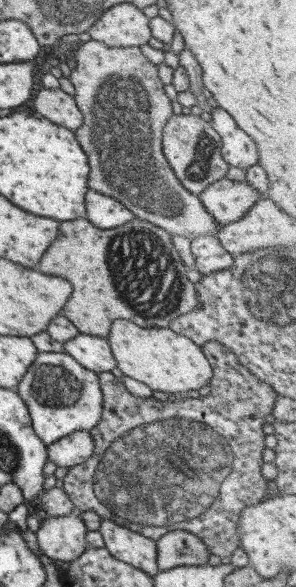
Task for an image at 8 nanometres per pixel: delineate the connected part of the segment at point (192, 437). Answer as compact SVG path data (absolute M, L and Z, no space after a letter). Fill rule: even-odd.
M206 342L206 343L205 343L205 344L204 344L204 345L203 345L203 346L202 346L202 348L201 348L201 352L202 352L202 355L203 355L203 356L204 356L204 357L205 357L205 358L206 358L206 361L208 361L208 362L209 362L209 364L210 364L210 366L212 366L212 378L211 378L211 380L210 380L210 382L208 382L208 386L209 386L209 389L210 389L210 391L209 391L209 392L208 392L208 394L206 394L206 395L205 395L205 396L203 396L203 397L197 397L197 398L190 398L190 397L187 397L187 396L185 396L185 395L177 395L177 397L176 397L176 400L174 400L174 401L167 401L167 400L165 400L165 401L160 401L160 400L154 400L154 398L152 398L152 396L151 396L151 397L146 397L146 398L144 398L144 397L142 397L142 398L140 398L140 397L135 397L135 396L133 396L133 395L132 395L132 394L130 394L130 393L129 393L129 392L128 392L128 391L127 391L127 390L126 390L126 389L125 389L125 388L124 388L124 385L123 385L123 384L122 384L122 380L120 380L120 378L118 378L118 377L115 377L115 376L113 376L113 375L112 375L112 374L111 374L111 373L109 373L109 372L101 372L101 373L97 373L97 378L98 378L98 384L99 384L99 386L100 386L100 390L101 390L101 394L102 394L102 412L101 412L101 414L100 414L100 417L99 417L99 422L98 422L98 423L97 423L97 425L96 425L96 426L94 426L94 427L93 427L93 429L90 429L90 430L89 430L89 431L88 431L88 433L90 433L90 437L92 437L92 442L93 442L93 451L92 451L92 454L91 454L91 455L90 455L90 456L89 456L89 457L88 457L88 458L87 458L87 459L86 459L86 460L85 460L85 461L84 461L84 462L81 462L81 463L78 463L78 464L76 464L76 465L74 465L74 466L72 466L72 467L68 467L68 468L67 468L67 471L66 471L66 474L65 474L65 475L64 475L64 476L63 476L63 484L62 484L62 490L63 490L63 491L64 491L64 492L65 492L65 493L66 493L66 494L67 494L67 495L68 495L68 498L69 498L69 499L70 499L70 502L71 502L71 503L72 503L72 504L73 504L73 508L74 508L74 511L75 511L75 512L77 512L77 513L78 513L78 512L80 512L80 511L81 511L81 512L86 512L86 510L94 510L94 512L96 512L96 514L98 514L98 516L99 516L99 517L100 517L100 518L101 518L101 519L102 519L102 518L108 518L108 519L110 519L110 522L115 522L115 523L117 523L117 524L118 524L118 526L122 526L122 527L126 527L126 530L132 530L132 531L137 531L137 532L138 532L138 534L142 534L142 535L144 535L144 536L145 536L145 537L146 537L146 538L149 538L149 539L150 539L150 540L153 540L153 541L155 541L155 540L156 540L156 539L157 539L157 538L158 538L158 537L159 537L159 536L162 536L162 534L166 534L166 532L168 532L168 531L170 531L170 530L184 530L184 531L186 531L186 532L190 532L190 533L192 533L192 534L194 534L194 536L197 536L197 537L198 537L198 538L199 538L199 539L200 539L200 540L201 540L201 541L202 541L202 543L204 543L204 545L206 545L206 549L208 549L208 552L209 552L209 553L212 553L212 554L214 554L214 555L215 555L215 556L217 556L217 557L220 557L220 558L222 558L222 557L228 557L228 556L229 556L229 554L232 554L232 551L233 551L233 550L234 550L234 549L236 549L236 548L238 548L238 547L239 547L239 542L238 542L238 534L236 534L236 526L238 526L238 518L239 518L239 514L240 514L240 510L242 510L242 508L246 508L246 506L252 506L252 504L258 504L258 502L260 502L260 501L261 501L261 500L262 500L262 498L263 498L263 497L264 497L264 496L266 496L266 494L264 494L264 492L265 492L265 490L267 490L267 487L266 487L266 483L267 483L267 479L265 479L265 478L264 478L264 477L263 477L263 476L262 476L262 474L260 474L260 469L261 469L261 466L262 466L262 463L263 463L263 460L262 460L262 451L263 451L263 450L264 450L264 449L265 449L265 447L264 447L264 443L263 443L263 438L264 438L264 435L265 435L265 434L264 434L264 433L262 433L262 426L263 426L263 419L264 419L264 417L266 417L266 416L268 416L268 414L270 414L270 413L271 413L271 410L272 410L272 409L273 409L273 406L274 406L274 403L275 403L275 398L276 398L276 397L277 397L277 395L276 395L276 394L275 394L275 392L274 392L274 390L272 390L272 386L271 386L271 385L270 385L270 384L266 384L266 383L262 383L262 382L260 382L260 380L258 380L258 378L256 378L256 377L254 377L254 376L252 376L252 374L250 374L250 372L248 372L248 370L246 370L246 368L244 368L244 366L242 366L242 365L240 365L240 362L238 362L238 361L237 361L237 359L236 359L236 358L234 358L234 356L233 356L233 355L232 355L232 354L230 354L230 352L229 352L229 351L226 351L226 348L225 348L225 347L222 347L222 346L221 346L221 344L220 344L220 343L218 343L218 342ZM234 456L236 456L236 458L244 458L244 462L252 462L252 464L234 464ZM222 482L226 482L226 484L228 484L228 488L234 488L234 492L240 492L240 494L226 494L226 498L224 498L224 496L222 496Z

